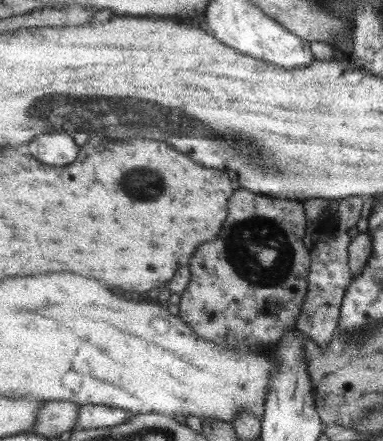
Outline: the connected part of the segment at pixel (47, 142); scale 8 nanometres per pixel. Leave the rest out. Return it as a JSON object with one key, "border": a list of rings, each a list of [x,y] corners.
{"border":[[[47,133],[39,135],[30,144],[30,154],[39,160],[59,166],[59,164],[73,164],[81,152],[82,146],[75,142],[75,138],[67,133]]]}

